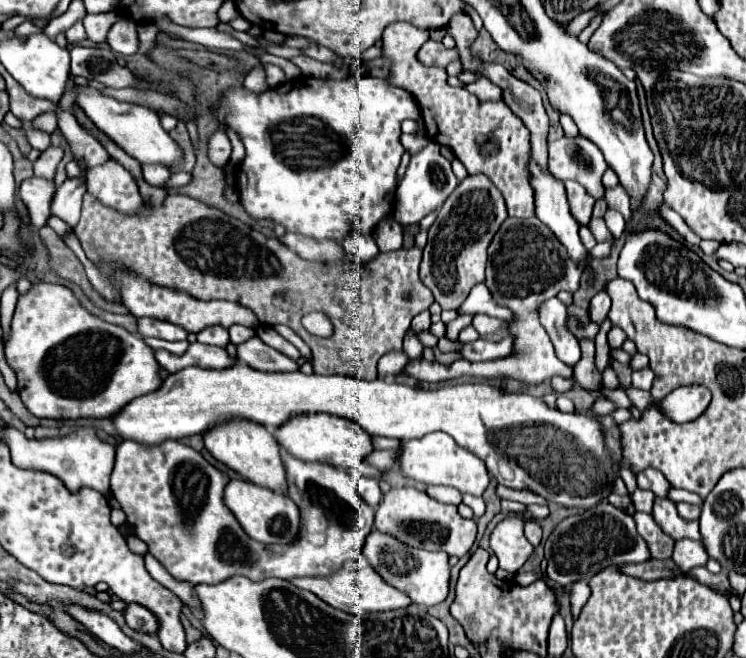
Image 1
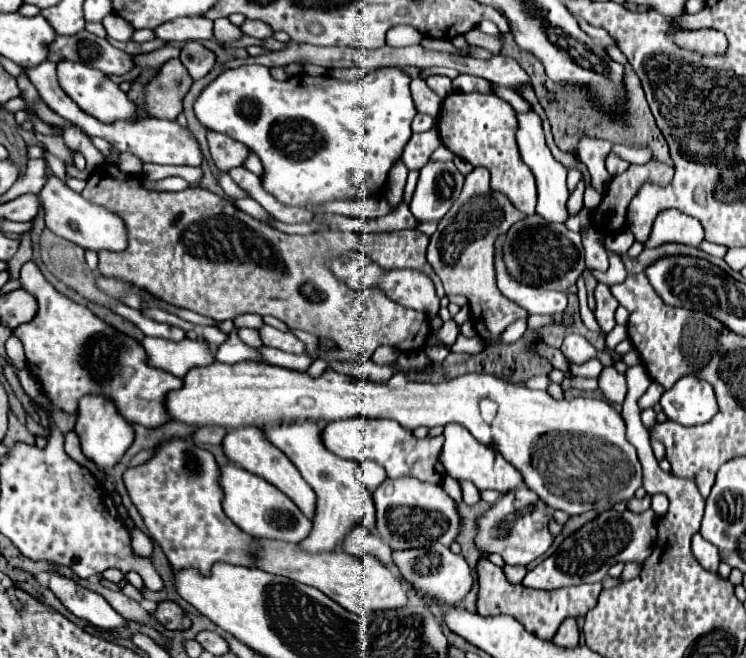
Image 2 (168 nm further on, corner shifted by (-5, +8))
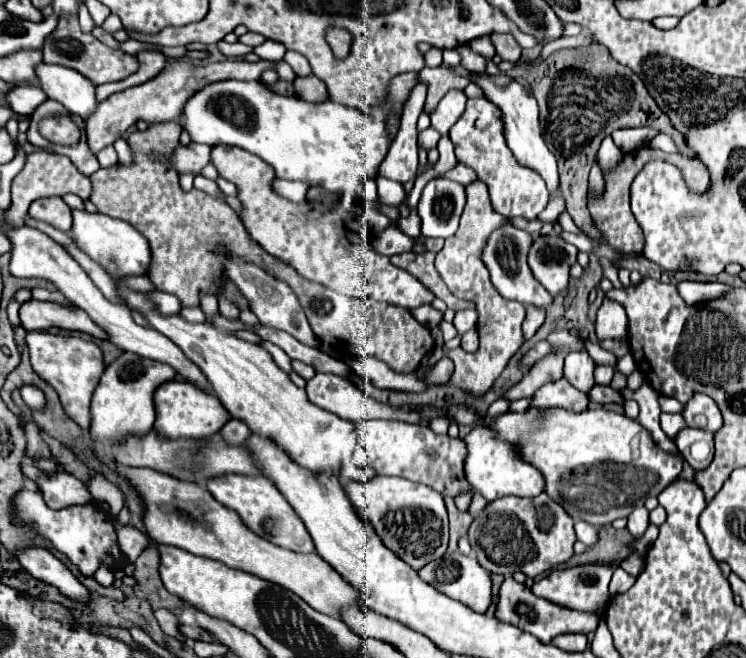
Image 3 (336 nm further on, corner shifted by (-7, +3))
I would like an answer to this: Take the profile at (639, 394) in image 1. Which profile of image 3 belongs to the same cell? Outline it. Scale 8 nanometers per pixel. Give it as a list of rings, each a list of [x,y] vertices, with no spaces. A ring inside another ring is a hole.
[[[694,393],[690,401],[684,405],[682,417],[688,427],[704,429],[704,431],[718,431],[722,427],[722,415],[718,405],[704,393]]]

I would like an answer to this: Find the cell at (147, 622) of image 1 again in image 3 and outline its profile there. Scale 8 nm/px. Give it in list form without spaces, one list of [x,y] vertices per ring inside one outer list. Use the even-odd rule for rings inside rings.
[[[180,625],[178,629],[180,629],[180,633],[184,633],[184,635],[186,635],[186,637],[190,637],[190,639],[204,639],[204,641],[212,641],[210,633],[208,633],[208,631],[204,631],[202,627],[188,627],[188,625]]]

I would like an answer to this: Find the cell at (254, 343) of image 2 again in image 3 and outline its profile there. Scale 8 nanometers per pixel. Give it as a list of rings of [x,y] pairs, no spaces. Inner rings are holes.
[[[260,341],[260,347],[264,347],[264,349],[272,355],[274,363],[276,363],[282,371],[286,371],[286,373],[292,371],[292,367],[290,367],[290,359],[288,359],[276,345],[272,345],[272,343],[268,343],[268,341]]]

